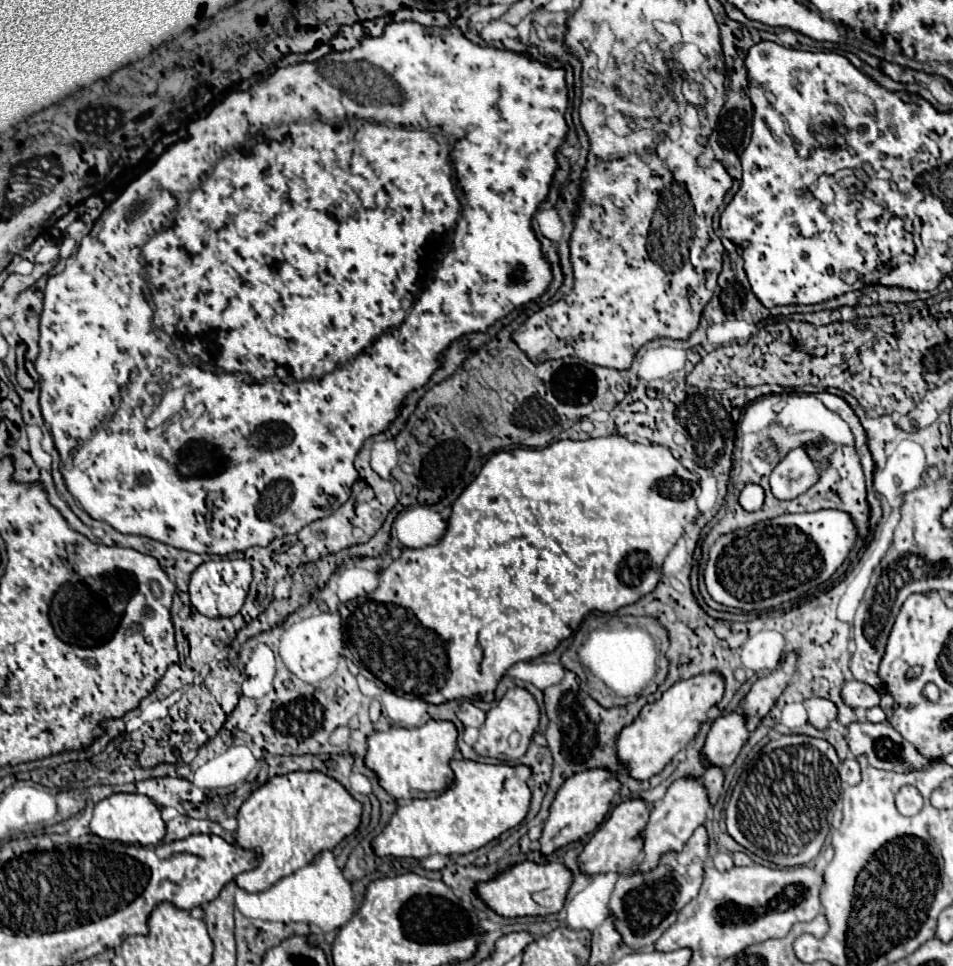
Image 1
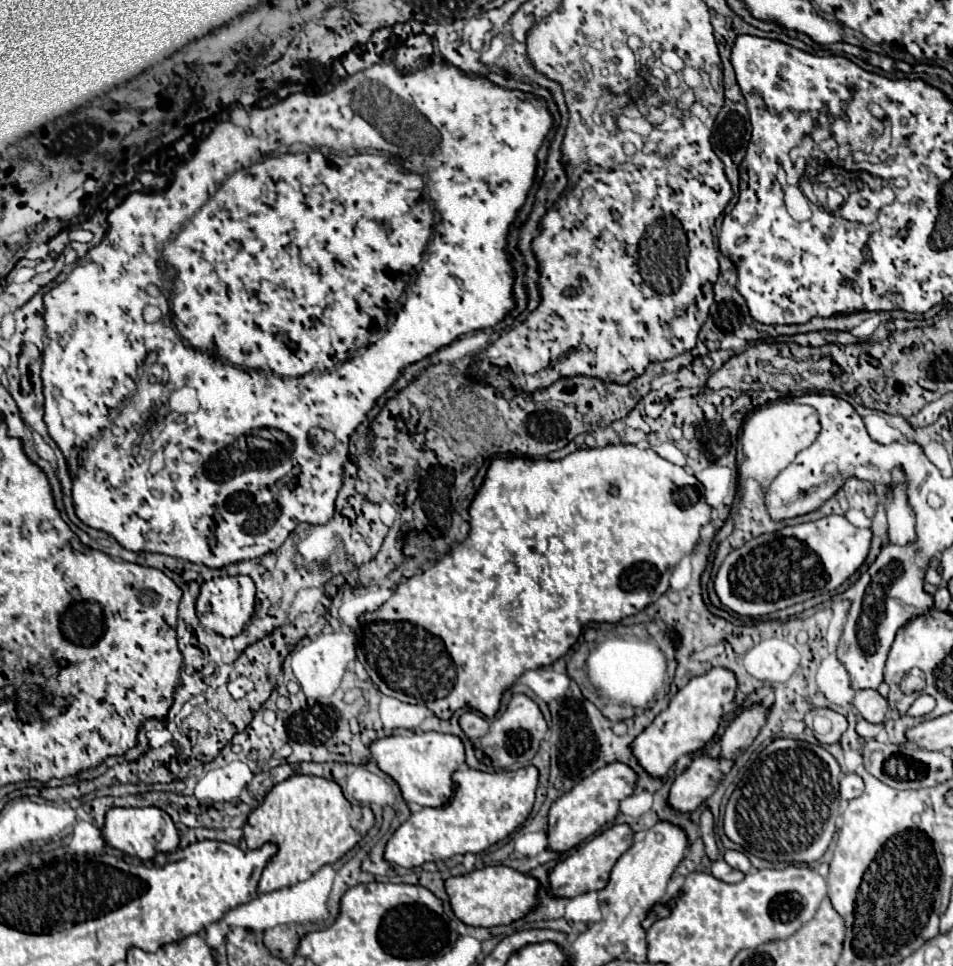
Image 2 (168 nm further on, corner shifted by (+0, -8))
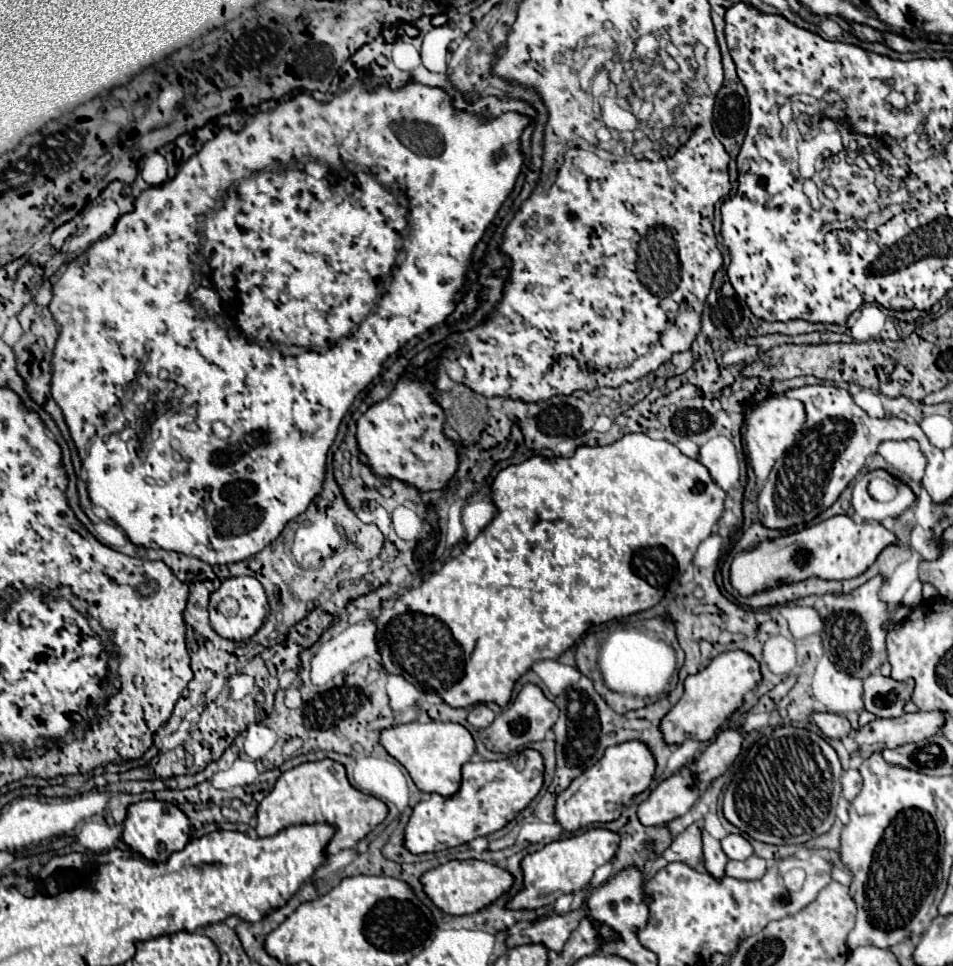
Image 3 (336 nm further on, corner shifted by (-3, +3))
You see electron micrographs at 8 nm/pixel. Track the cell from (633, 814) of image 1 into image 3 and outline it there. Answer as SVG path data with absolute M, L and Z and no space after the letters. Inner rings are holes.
M594 827L576 837L548 843L542 851L526 855L522 861L524 889L508 903L508 907L510 909L538 909L544 905L552 905L564 893L582 891L590 883L594 871L602 867L604 863L612 861L618 845L620 845L620 835L604 827Z

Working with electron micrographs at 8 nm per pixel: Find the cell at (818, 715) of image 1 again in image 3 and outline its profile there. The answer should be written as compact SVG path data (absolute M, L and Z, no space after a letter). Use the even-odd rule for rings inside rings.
M814 713L812 715L824 737L828 739L842 739L850 733L850 721L836 713Z

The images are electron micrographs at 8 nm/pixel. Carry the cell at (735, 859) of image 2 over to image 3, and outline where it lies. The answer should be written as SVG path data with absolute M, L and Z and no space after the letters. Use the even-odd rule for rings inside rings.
M726 835L720 843L722 843L724 853L726 853L730 859L744 861L744 859L748 859L748 857L754 853L752 845L750 845L742 835Z

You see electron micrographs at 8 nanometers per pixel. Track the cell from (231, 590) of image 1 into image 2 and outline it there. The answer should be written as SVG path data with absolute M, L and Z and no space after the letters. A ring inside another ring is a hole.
M219 576L201 586L201 594L197 598L197 618L203 628L233 638L241 634L241 630L249 624L255 612L255 584L249 576Z

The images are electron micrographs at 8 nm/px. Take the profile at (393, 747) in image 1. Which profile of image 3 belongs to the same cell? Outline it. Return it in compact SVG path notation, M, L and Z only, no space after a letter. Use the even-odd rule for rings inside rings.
M404 723L384 729L380 735L382 747L400 761L410 773L420 791L450 797L460 789L460 767L474 755L474 739L460 723Z

